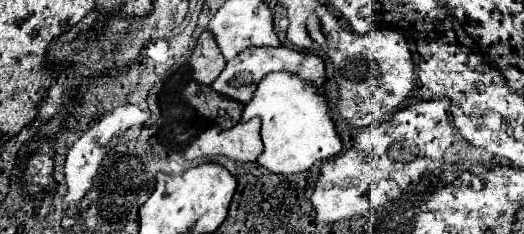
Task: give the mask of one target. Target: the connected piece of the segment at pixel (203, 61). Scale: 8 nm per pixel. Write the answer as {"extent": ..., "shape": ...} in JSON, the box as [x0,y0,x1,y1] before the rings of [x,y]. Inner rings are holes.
{"extent":[188,31,226,85],"shape":[[[204,31],[198,37],[198,43],[196,43],[188,63],[192,67],[194,79],[202,85],[210,85],[222,73],[226,59],[222,57],[222,53],[220,53],[210,31]]]}

